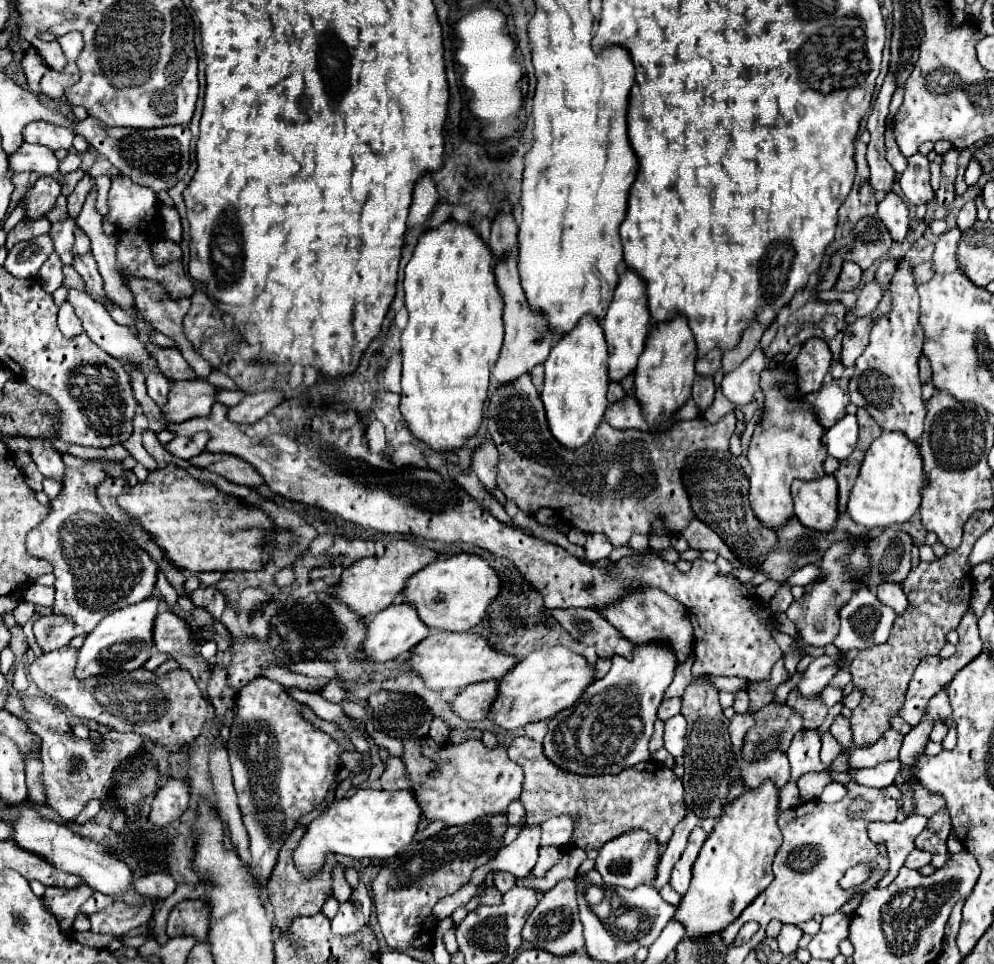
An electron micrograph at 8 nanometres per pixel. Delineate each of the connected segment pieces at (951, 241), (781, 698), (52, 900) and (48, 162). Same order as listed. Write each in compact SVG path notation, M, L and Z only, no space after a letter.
M958 229L946 231L940 241L936 243L934 255L932 255L932 271L934 273L952 273L958 269L956 263L956 249L962 233Z
M796 671L794 676L777 687L774 692L774 699L777 703L784 704L787 701L790 691L797 687L802 678L802 673Z
M78 885L74 889L66 887L48 887L44 895L44 903L52 909L52 913L60 919L60 929L68 935L72 935L72 921L82 907L82 903L92 895L94 891L88 885Z
M24 143L14 155L10 155L12 175L22 171L36 171L38 175L54 175L58 171L58 159L44 145Z

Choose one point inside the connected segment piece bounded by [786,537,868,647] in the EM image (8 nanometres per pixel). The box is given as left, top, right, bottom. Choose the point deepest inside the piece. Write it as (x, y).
(816, 613)

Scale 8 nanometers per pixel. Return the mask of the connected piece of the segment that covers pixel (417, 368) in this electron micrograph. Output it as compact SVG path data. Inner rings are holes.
M446 221L442 223L438 229L430 229L424 235L420 235L418 245L414 249L414 257L410 259L410 263L406 265L406 277L404 277L404 291L406 291L406 309L410 313L408 325L402 331L402 401L400 401L400 413L408 425L408 429L412 431L412 435L430 445L430 449L434 451L456 451L460 447L464 447L468 443L468 439L472 439L484 419L482 407L484 401L488 397L488 379L490 379L490 367L496 363L500 347L502 347L502 337L504 337L504 329L502 329L502 299L498 297L498 287L494 285L494 273L490 269L492 265L492 257L490 257L490 249L488 245L474 233L474 229L470 225L460 225L456 221Z

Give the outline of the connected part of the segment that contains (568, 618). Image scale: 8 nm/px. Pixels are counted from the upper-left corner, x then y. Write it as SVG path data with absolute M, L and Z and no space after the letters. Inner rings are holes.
M566 607L566 609L542 609L550 615L556 623L560 623L574 641L584 643L586 647L594 645L598 657L612 659L620 655L624 659L632 657L634 645L626 641L626 637L610 625L596 609L582 609L582 607Z

